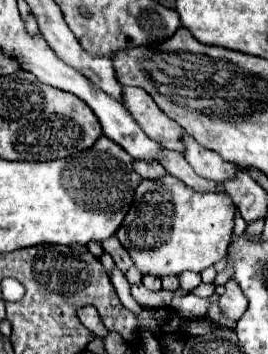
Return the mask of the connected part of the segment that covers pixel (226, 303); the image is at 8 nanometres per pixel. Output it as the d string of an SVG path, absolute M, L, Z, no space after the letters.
M229 279L229 281L225 283L225 289L227 289L225 295L219 297L219 305L221 305L223 313L225 313L229 319L237 321L237 319L245 313L245 309L247 309L247 299L245 299L243 291L239 289L237 281L233 281L233 279Z

